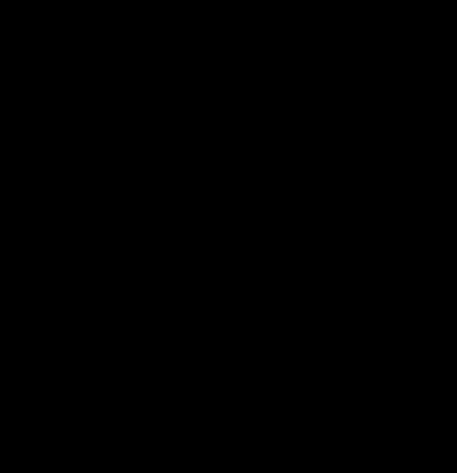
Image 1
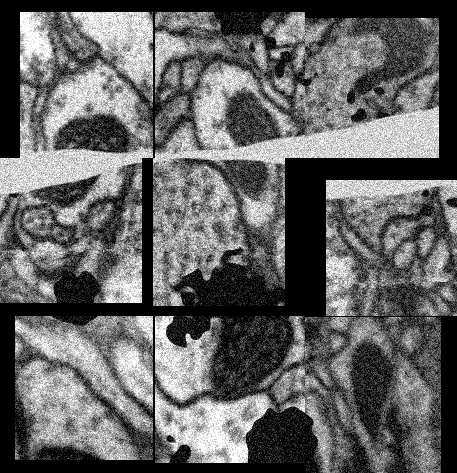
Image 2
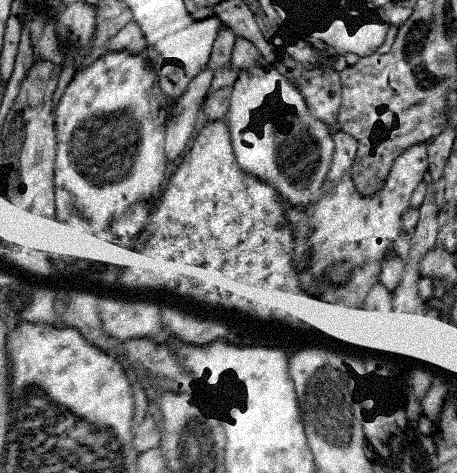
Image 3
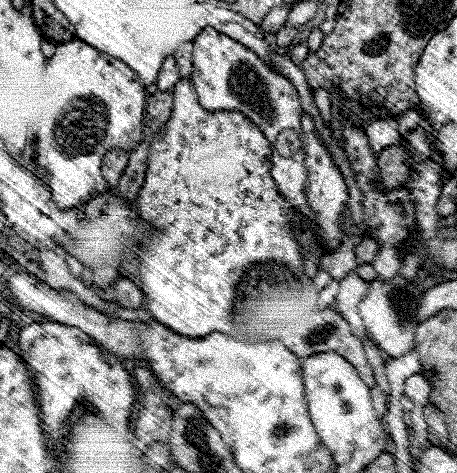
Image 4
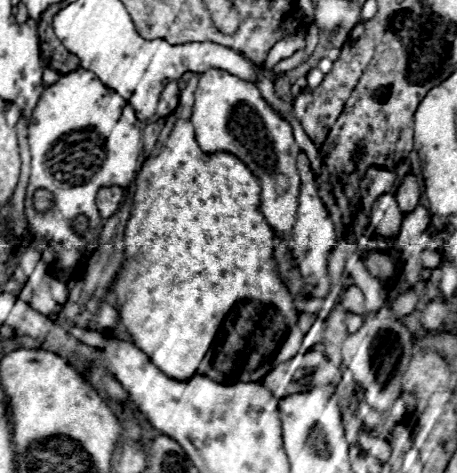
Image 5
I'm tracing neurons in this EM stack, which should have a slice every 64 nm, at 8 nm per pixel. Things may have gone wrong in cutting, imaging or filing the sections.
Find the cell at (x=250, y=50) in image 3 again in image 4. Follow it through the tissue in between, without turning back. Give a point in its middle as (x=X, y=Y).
(x=184, y=53)

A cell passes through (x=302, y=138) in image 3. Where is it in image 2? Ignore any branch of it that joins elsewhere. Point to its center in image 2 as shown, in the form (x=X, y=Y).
(x=229, y=112)

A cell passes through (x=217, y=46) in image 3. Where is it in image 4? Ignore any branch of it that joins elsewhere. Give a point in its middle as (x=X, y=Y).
(x=168, y=78)

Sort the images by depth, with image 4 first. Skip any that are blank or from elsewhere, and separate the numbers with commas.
4, 5, 2, 3

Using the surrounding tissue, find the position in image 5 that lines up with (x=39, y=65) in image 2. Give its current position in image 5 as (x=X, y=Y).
(x=22, y=81)

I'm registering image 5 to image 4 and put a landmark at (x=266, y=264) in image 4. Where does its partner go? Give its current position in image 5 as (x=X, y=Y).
(x=253, y=304)

